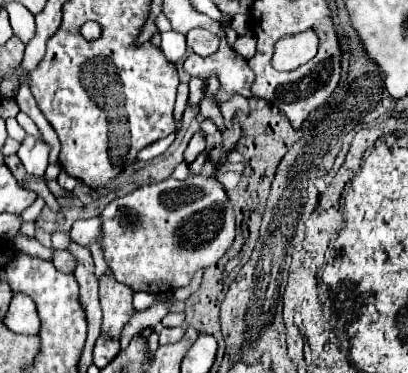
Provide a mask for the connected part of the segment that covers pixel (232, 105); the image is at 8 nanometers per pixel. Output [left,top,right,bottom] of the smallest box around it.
[220,93,248,123]

